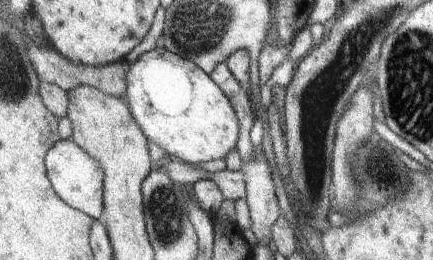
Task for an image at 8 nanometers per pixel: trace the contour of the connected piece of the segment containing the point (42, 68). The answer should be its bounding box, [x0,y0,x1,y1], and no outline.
[28,40,127,98]

